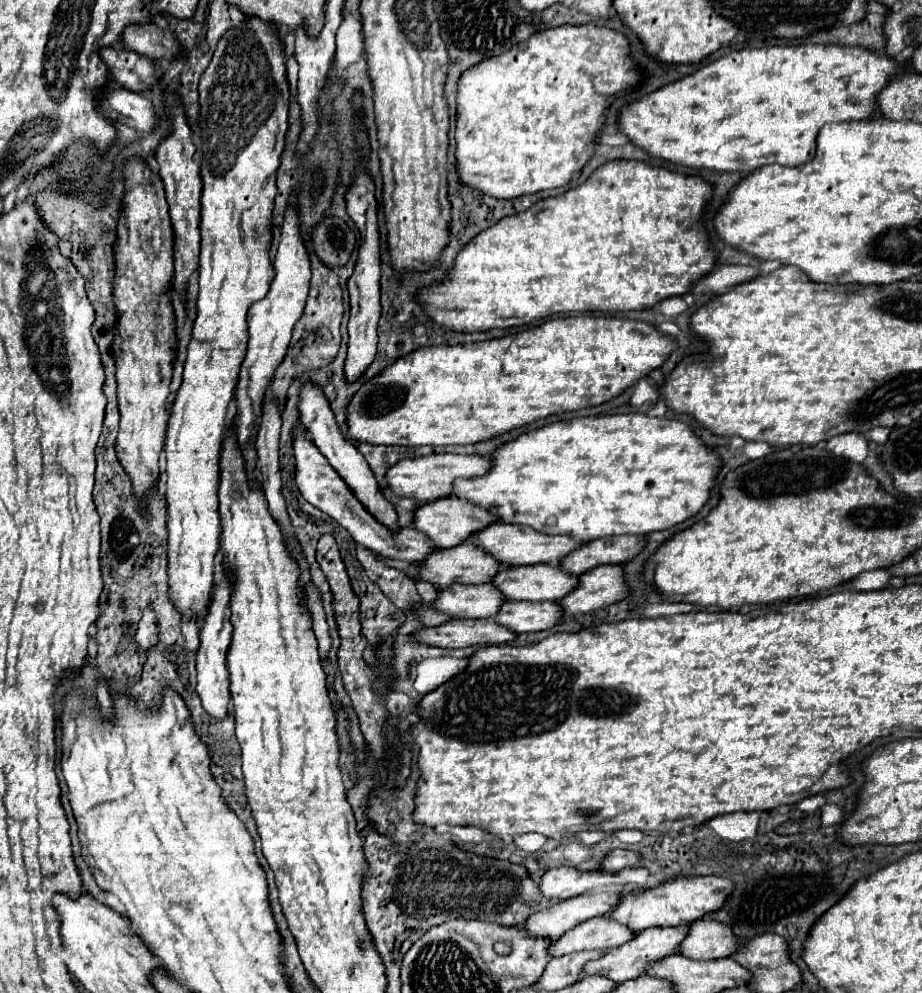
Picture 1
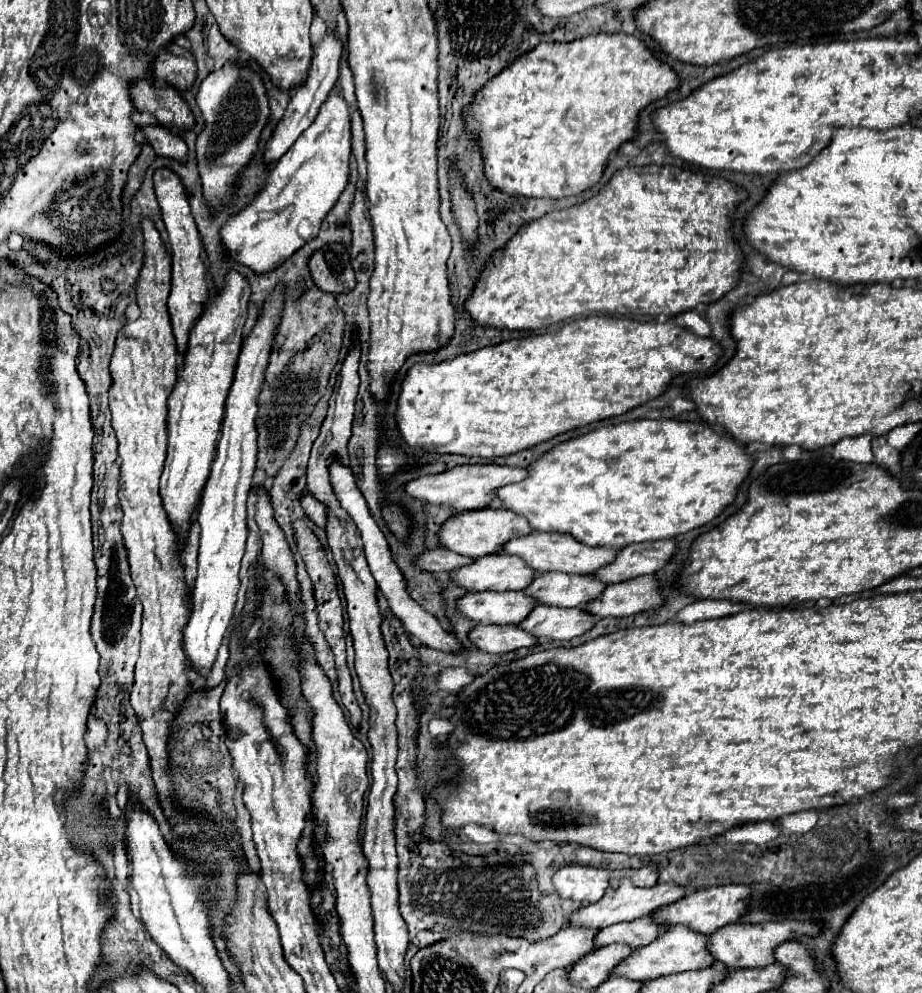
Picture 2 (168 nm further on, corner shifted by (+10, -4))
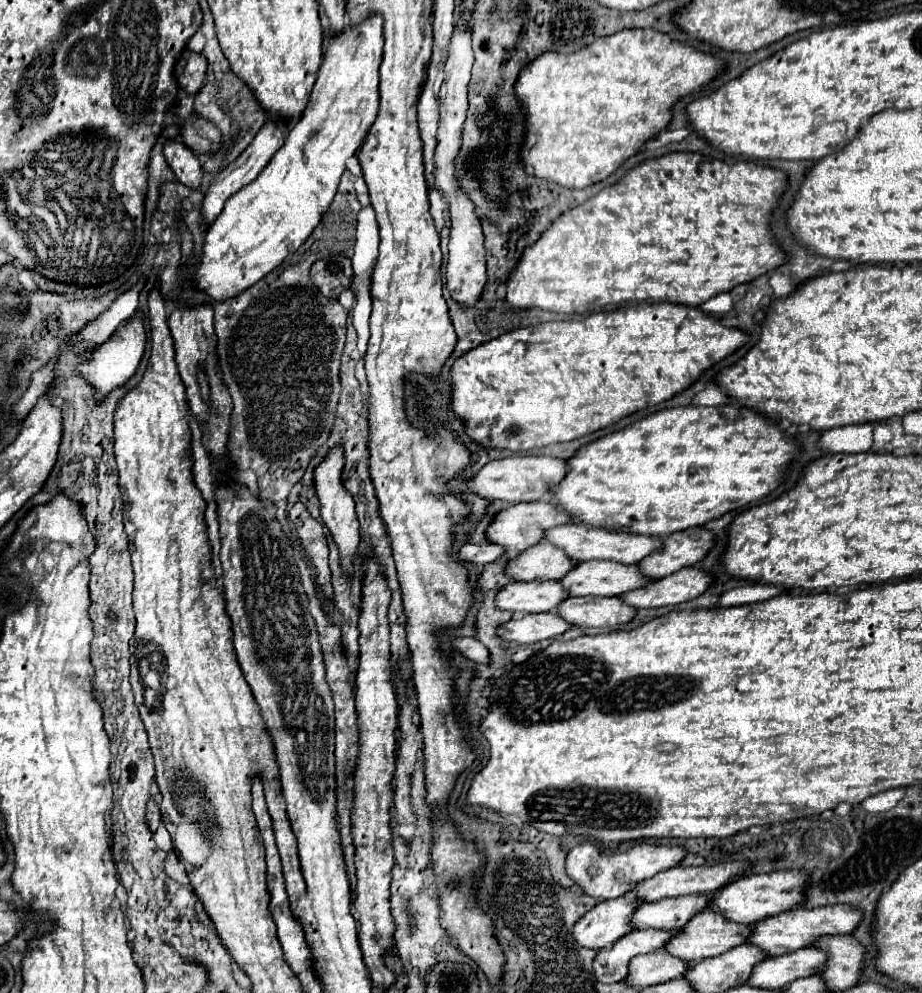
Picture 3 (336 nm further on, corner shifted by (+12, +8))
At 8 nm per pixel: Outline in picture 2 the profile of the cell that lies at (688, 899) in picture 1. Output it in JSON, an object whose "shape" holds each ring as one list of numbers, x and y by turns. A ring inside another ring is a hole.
{"shape":[[715,885,715,887,707,887,707,889,699,889,693,891,691,895,685,895,683,899,661,907,659,911,653,911,653,923,655,925,663,925,663,927,673,927,673,925,685,925,697,933,709,935,713,931,717,931,717,927,735,923,747,909,749,903,749,887,747,885]]}

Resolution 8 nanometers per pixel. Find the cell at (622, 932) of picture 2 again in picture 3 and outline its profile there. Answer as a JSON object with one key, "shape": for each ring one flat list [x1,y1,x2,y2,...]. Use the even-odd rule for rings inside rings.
{"shape":[[687,895,673,899,659,899,653,903,641,903,633,915,637,929,681,929,691,917,709,907,707,895]]}

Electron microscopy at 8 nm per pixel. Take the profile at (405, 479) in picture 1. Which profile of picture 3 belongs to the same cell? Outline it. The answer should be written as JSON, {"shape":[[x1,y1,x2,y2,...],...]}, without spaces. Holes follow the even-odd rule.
{"shape":[[507,457,499,461,489,461,467,487,485,499,503,499,509,503,539,501,549,493,551,485,559,485,567,475,567,461,555,457]]}

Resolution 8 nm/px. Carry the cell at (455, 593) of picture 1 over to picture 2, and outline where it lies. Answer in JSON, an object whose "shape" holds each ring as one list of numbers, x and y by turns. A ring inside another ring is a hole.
{"shape":[[483,591,457,599,457,611,481,625,517,625,535,605,521,591]]}

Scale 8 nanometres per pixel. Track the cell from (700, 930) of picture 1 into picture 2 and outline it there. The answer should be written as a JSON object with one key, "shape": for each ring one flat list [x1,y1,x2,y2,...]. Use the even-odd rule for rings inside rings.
{"shape":[[731,923,715,933,707,935,707,951,715,957,715,961,721,961,727,967,733,969,745,969,745,967,765,967,771,965,773,959,773,949,789,939,795,939,803,933,807,935,817,935,821,927,817,923,761,923,761,925,743,925,743,923]]}

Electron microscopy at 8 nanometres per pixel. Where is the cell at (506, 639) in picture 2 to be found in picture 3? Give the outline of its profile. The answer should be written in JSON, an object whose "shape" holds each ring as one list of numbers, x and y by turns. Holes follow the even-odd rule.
{"shape":[[533,613,521,619,511,619,499,627,499,637,515,643,537,643,543,639,557,637,571,629,571,623,561,619,557,613]]}

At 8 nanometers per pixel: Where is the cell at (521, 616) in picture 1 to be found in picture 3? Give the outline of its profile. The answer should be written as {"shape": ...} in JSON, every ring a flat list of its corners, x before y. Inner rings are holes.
{"shape":[[569,597,557,607,557,613,579,627,615,627,627,625,637,609,619,597]]}

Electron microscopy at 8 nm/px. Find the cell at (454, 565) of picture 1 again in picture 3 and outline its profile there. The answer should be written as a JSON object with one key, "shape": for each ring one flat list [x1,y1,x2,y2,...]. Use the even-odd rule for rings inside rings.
{"shape":[[541,541,537,547,529,547,517,559,513,559,507,567,507,573,517,581,549,581,563,579,575,561,565,555,563,549]]}

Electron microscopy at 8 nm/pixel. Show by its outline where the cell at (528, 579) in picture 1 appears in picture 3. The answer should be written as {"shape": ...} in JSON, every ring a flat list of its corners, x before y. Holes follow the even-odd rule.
{"shape":[[591,561,579,563,573,571,561,579,569,595,593,595,593,597,621,597,627,591,643,589,653,579,643,575,637,567,627,567,615,561]]}

